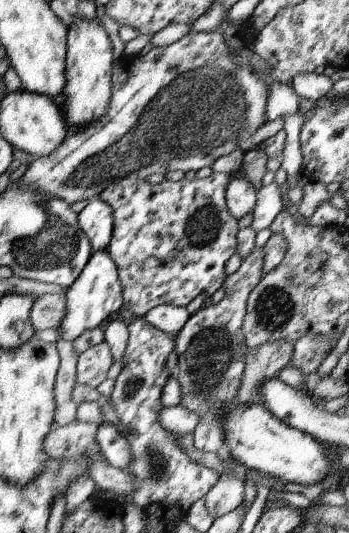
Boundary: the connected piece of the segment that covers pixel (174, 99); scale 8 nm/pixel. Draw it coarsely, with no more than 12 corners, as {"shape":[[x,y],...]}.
{"shape":[[219,32],[121,56],[19,186],[67,206],[211,166],[267,122]]}

